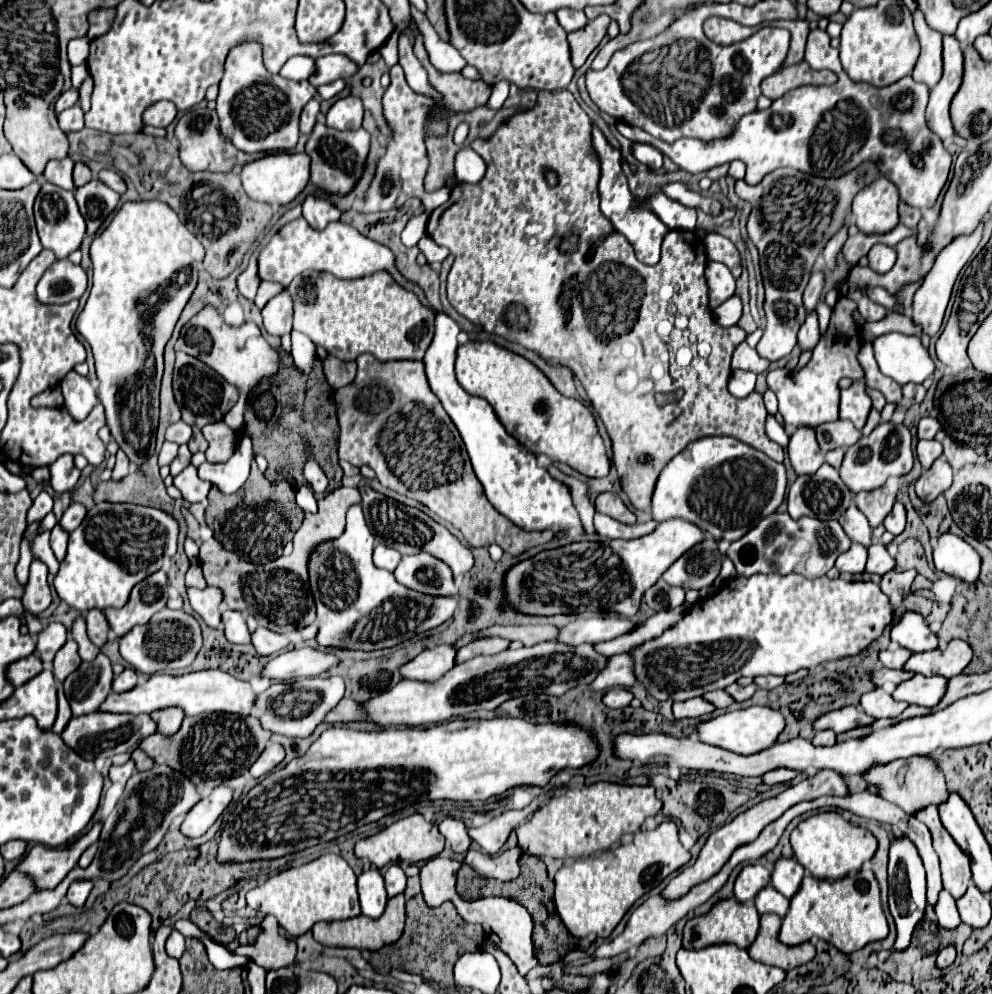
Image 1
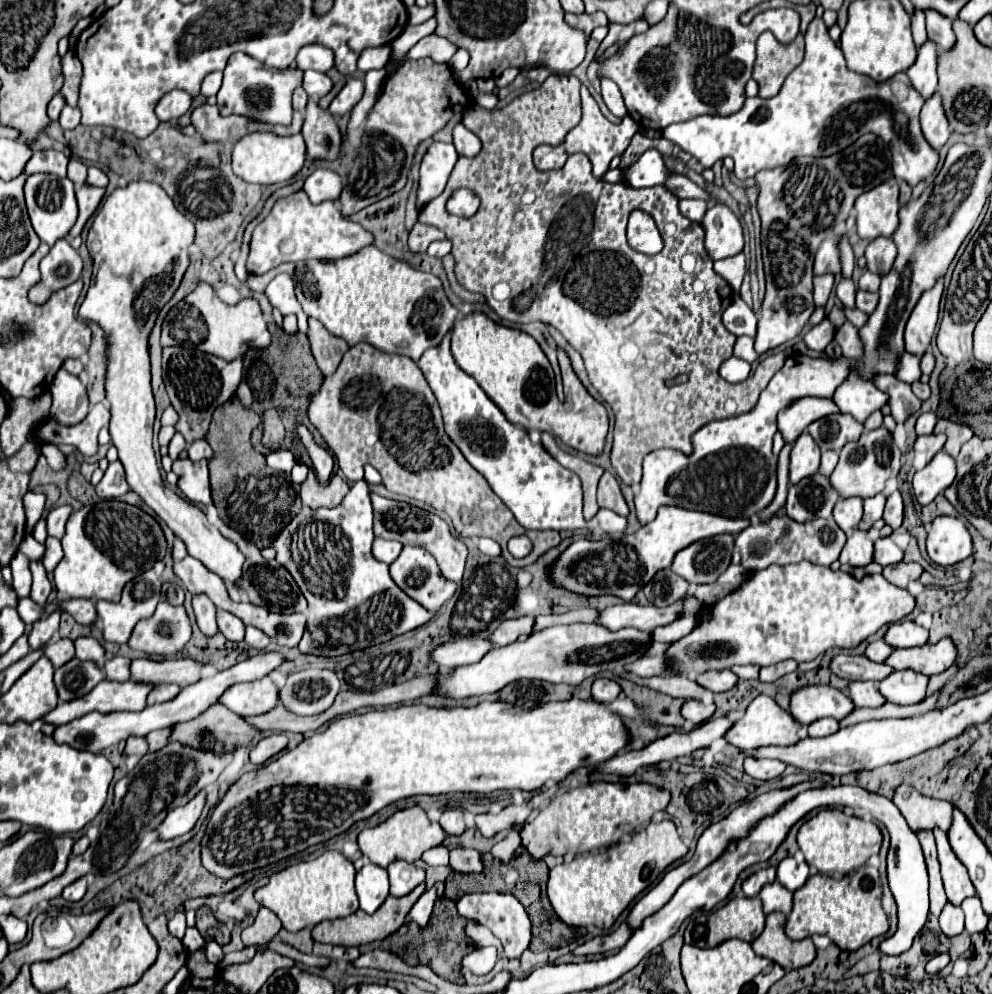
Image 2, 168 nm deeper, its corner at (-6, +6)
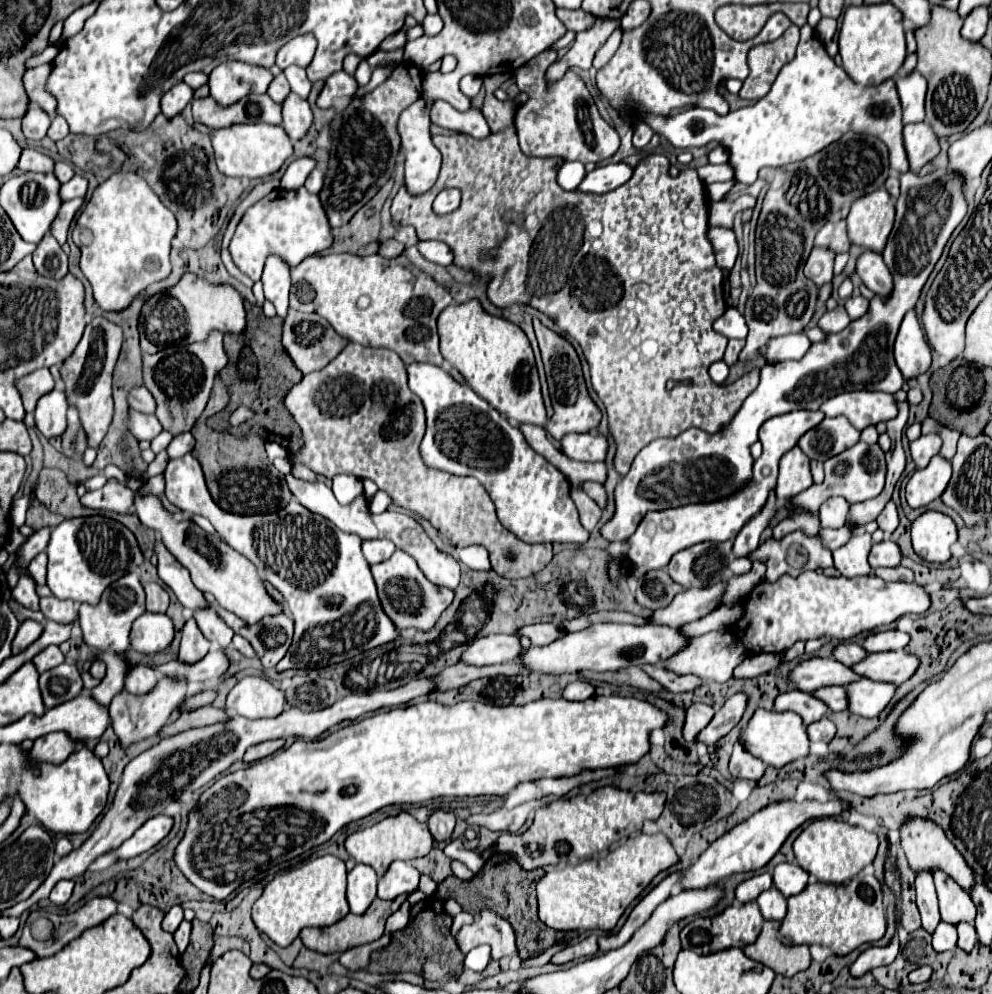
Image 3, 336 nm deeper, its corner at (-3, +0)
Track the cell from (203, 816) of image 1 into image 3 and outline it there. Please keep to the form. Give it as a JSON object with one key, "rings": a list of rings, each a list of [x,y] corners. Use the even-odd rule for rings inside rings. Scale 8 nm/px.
{"rings":[[[157,815],[157,817],[151,817],[147,823],[143,823],[121,847],[117,849],[111,849],[109,853],[117,855],[117,859],[131,859],[131,857],[137,857],[139,853],[155,847],[169,831],[171,831],[171,817],[167,815]]]}

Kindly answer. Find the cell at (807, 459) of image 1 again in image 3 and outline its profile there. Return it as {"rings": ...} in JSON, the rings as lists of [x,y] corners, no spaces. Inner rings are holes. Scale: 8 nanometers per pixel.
{"rings":[[[795,445],[779,461],[779,477],[777,477],[777,485],[775,485],[775,497],[777,497],[777,501],[785,501],[791,495],[805,491],[811,485],[813,485],[813,479],[811,479],[811,471],[809,471],[809,459]]]}

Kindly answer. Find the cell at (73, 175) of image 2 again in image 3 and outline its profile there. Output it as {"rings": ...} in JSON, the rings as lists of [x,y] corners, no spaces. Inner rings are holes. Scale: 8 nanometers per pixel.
{"rings":[[[57,161],[53,173],[55,173],[55,177],[59,179],[59,183],[67,183],[67,181],[75,175],[75,171],[73,171],[65,161]]]}

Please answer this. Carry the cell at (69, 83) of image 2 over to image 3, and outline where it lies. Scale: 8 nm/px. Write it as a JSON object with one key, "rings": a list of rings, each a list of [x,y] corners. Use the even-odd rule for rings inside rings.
{"rings":[[[45,63],[45,65],[39,65],[35,69],[29,69],[25,75],[23,75],[23,87],[27,91],[27,99],[29,103],[37,103],[47,115],[55,115],[55,99],[51,99],[51,95],[47,95],[43,91],[43,83],[47,79],[47,71],[49,71],[51,63]]]}

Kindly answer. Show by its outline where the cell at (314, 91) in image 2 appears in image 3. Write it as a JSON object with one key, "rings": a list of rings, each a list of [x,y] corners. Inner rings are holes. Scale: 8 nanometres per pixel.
{"rings":[[[287,67],[283,73],[285,73],[287,81],[289,81],[291,91],[293,91],[293,93],[297,93],[299,97],[307,99],[309,91],[311,91],[311,81],[307,79],[305,69],[301,69],[301,67]]]}

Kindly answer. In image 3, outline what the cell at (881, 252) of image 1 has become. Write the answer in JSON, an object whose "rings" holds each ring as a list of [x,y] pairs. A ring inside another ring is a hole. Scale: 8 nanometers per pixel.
{"rings":[[[865,251],[857,259],[857,275],[861,277],[863,285],[871,289],[875,295],[879,295],[883,301],[893,291],[893,277],[883,263],[883,257],[875,251]]]}

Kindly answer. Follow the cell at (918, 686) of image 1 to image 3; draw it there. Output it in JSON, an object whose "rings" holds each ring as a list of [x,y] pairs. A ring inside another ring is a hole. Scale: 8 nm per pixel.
{"rings":[[[859,679],[855,683],[845,685],[845,691],[847,691],[849,713],[861,717],[877,717],[891,701],[895,685],[873,683],[871,679]]]}

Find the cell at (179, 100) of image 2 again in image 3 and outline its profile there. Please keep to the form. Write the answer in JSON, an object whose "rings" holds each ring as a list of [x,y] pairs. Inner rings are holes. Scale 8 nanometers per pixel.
{"rings":[[[177,83],[175,87],[171,87],[163,99],[161,99],[161,111],[167,117],[175,117],[177,113],[181,113],[185,109],[185,105],[193,99],[193,89],[185,83]]]}

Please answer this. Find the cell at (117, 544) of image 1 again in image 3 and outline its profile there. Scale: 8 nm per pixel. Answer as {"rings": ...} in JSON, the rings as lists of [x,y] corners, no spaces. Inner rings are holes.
{"rings":[[[101,515],[67,519],[53,529],[47,545],[47,587],[59,599],[93,605],[109,583],[123,577],[131,565],[139,565],[141,561],[143,553],[135,535],[121,523]]]}

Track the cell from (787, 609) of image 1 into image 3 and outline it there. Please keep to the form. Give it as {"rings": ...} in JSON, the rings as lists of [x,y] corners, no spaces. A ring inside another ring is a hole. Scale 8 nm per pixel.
{"rings":[[[803,571],[799,577],[783,575],[775,583],[761,581],[749,593],[747,603],[745,603],[745,615],[733,625],[733,633],[737,639],[743,641],[743,645],[747,647],[749,653],[783,653],[799,639],[809,641],[809,639],[827,635],[829,639],[843,641],[843,639],[859,635],[863,631],[873,631],[875,627],[889,625],[895,619],[899,619],[901,615],[923,613],[929,609],[929,605],[931,605],[929,593],[917,583],[905,583],[905,581],[885,583],[883,579],[879,579],[875,575],[873,577],[871,575],[855,577],[855,579],[825,577],[823,573],[817,573],[817,571]]]}

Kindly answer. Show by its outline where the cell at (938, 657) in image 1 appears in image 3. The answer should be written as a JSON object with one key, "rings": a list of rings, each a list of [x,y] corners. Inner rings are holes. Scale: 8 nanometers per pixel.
{"rings":[[[899,649],[899,651],[869,653],[863,661],[855,663],[851,669],[857,675],[873,679],[873,681],[901,685],[915,673],[917,667],[919,667],[919,659],[915,655]]]}

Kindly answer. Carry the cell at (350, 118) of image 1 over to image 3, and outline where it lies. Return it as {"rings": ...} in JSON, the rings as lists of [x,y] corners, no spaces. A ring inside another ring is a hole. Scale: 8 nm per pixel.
{"rings":[[[337,71],[337,73],[331,73],[327,79],[325,79],[325,85],[317,97],[317,105],[327,109],[333,105],[333,99],[337,97],[351,97],[355,95],[357,91],[357,81],[355,77],[351,77],[349,73],[345,71]]]}

